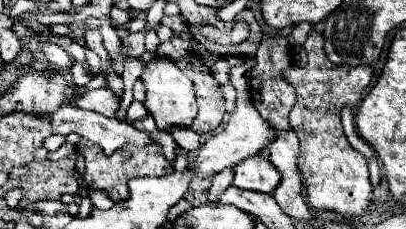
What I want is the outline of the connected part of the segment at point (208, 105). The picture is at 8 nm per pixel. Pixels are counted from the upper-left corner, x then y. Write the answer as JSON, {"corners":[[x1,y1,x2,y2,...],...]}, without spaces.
{"corners":[[189,52,185,58,169,58,169,60,175,62,179,68,183,68,191,76,191,82,195,84,199,114,191,124,191,128,201,136,217,130,217,126,223,120,225,106,219,92,219,84,209,72,209,68,203,64,203,60,199,60,199,56,195,56,195,52]]}

